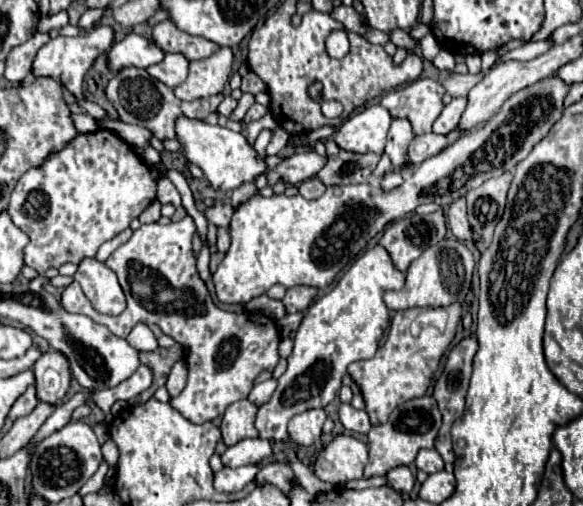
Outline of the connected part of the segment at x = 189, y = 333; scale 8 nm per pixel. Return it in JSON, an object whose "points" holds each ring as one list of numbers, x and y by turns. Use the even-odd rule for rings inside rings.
{"points":[[191,215,165,227,159,223,141,225,125,245,109,255,107,267,117,273,127,297,127,309,121,315,109,317,97,313,93,307,83,307,85,303,77,281,65,287,61,305,69,313,91,317,117,337,127,337,137,323,157,323,165,335,171,335,187,349,189,379,185,389,169,403,191,423,205,423,221,417,233,401,245,399,263,371,275,369,279,361,279,333,271,319,255,317,253,313,221,311,211,301,209,291,195,269,191,249,193,233,195,221]]}

